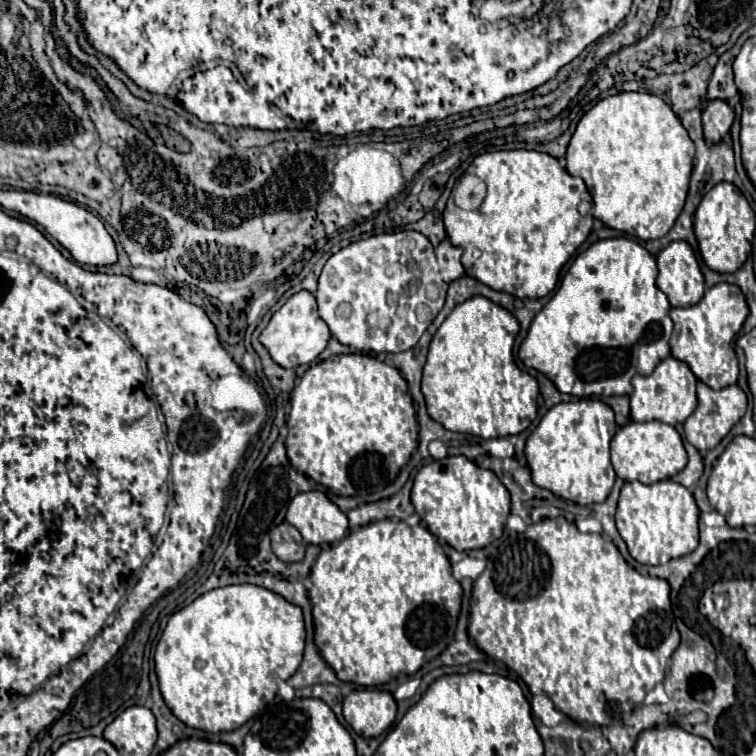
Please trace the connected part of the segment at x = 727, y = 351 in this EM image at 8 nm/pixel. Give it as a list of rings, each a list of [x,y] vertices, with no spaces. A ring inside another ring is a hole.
[[[715,284],[713,288],[707,288],[705,296],[695,306],[671,308],[671,320],[675,324],[671,334],[671,356],[685,362],[691,372],[713,390],[721,390],[725,386],[735,384],[739,366],[731,342],[741,330],[747,314],[749,308],[745,296],[737,286]]]

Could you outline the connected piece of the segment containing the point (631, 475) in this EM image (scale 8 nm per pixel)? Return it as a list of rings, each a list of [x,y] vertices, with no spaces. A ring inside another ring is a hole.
[[[629,422],[627,426],[619,428],[611,442],[611,464],[615,474],[623,482],[641,482],[653,484],[659,480],[673,478],[679,470],[685,468],[687,452],[683,448],[683,440],[677,430],[665,422]]]

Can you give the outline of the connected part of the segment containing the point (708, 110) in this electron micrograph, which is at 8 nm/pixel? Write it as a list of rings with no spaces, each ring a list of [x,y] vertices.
[[[711,100],[703,108],[703,134],[705,134],[705,140],[711,142],[711,144],[721,142],[723,136],[729,132],[733,120],[735,120],[735,114],[725,102]]]

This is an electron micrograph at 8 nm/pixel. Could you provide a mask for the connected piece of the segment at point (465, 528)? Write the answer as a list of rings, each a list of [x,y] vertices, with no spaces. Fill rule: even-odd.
[[[447,456],[445,460],[435,460],[417,472],[413,480],[413,488],[411,488],[411,504],[417,516],[421,518],[421,522],[427,524],[429,532],[435,538],[445,540],[457,552],[463,552],[463,550],[473,550],[473,548],[485,548],[503,534],[511,500],[509,500],[507,488],[499,482],[499,478],[491,470],[479,468],[465,456]]]

